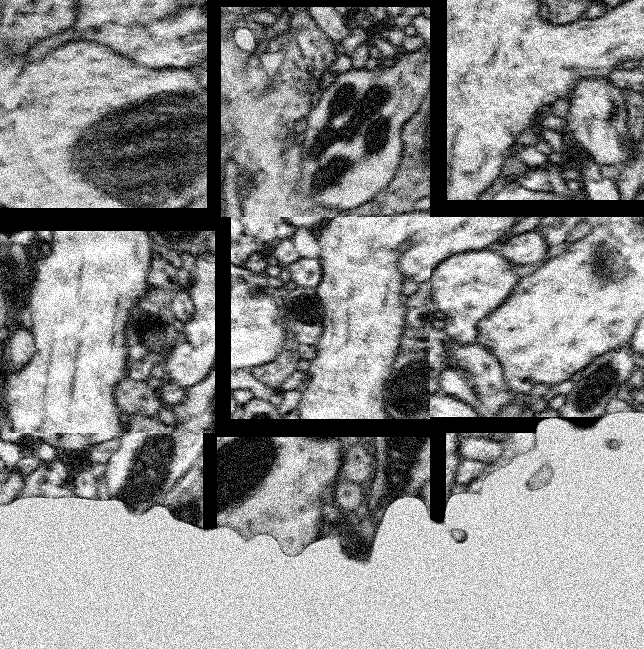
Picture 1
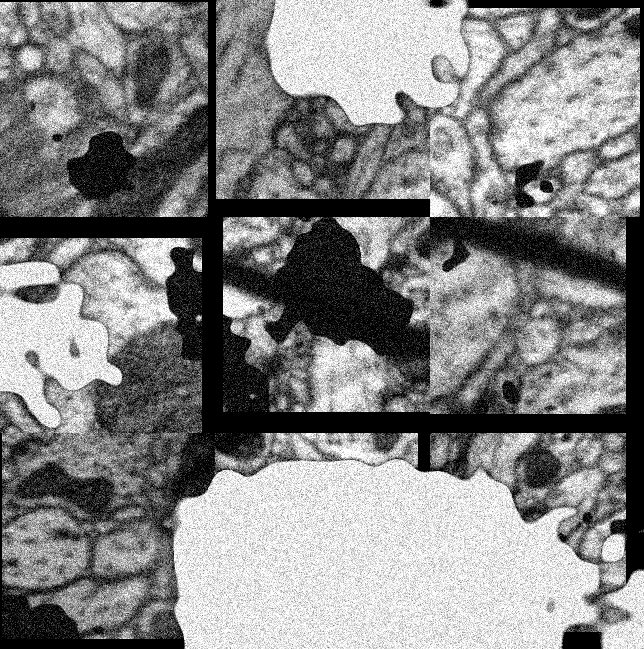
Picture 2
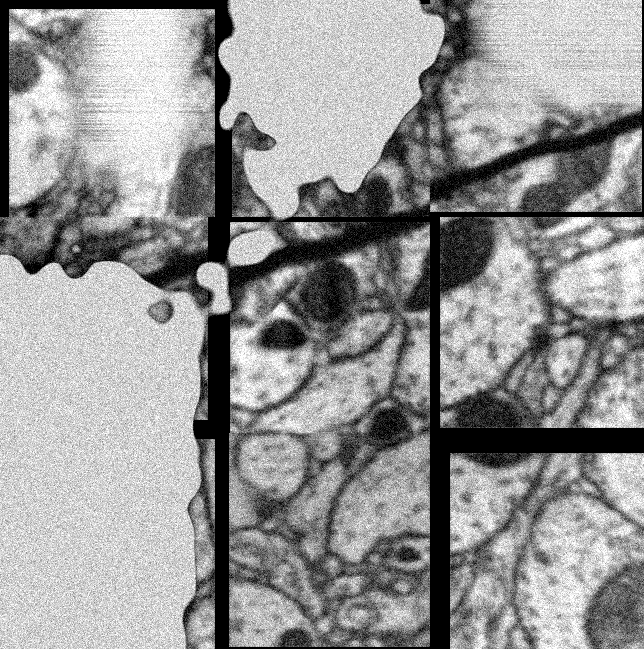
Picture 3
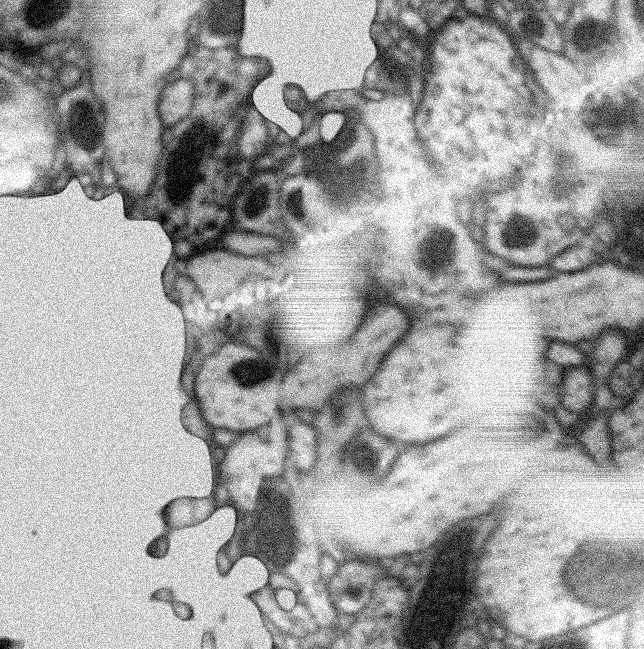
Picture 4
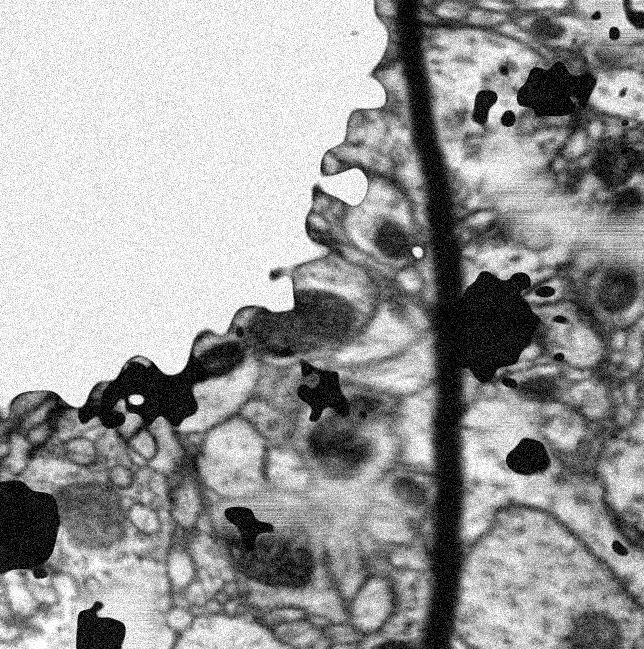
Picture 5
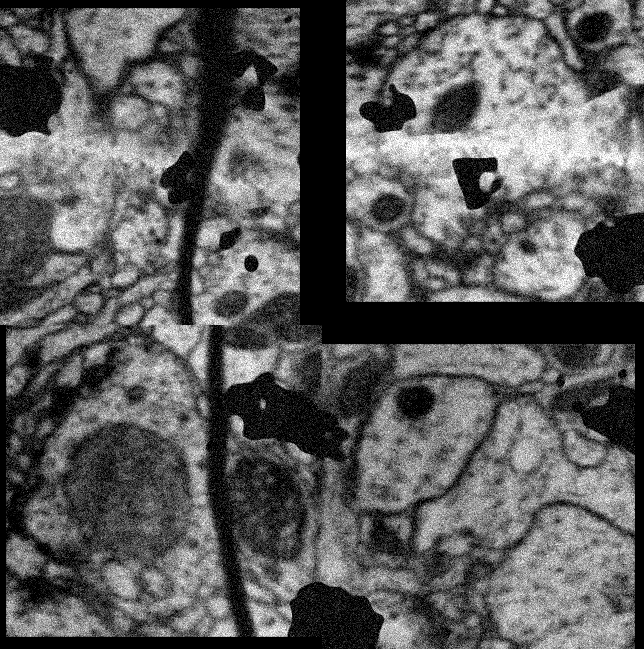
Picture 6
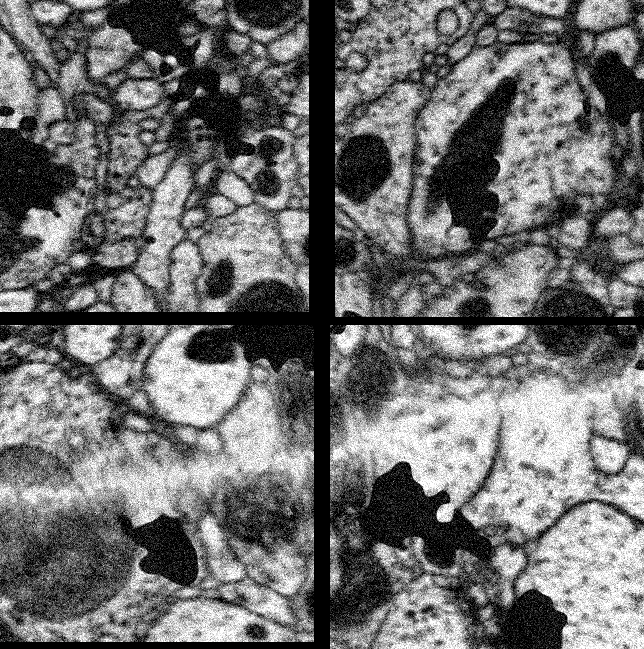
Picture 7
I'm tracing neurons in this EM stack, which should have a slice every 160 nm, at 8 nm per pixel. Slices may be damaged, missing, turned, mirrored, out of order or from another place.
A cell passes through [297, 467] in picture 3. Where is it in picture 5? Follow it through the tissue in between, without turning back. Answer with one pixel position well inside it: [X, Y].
[228, 462]

